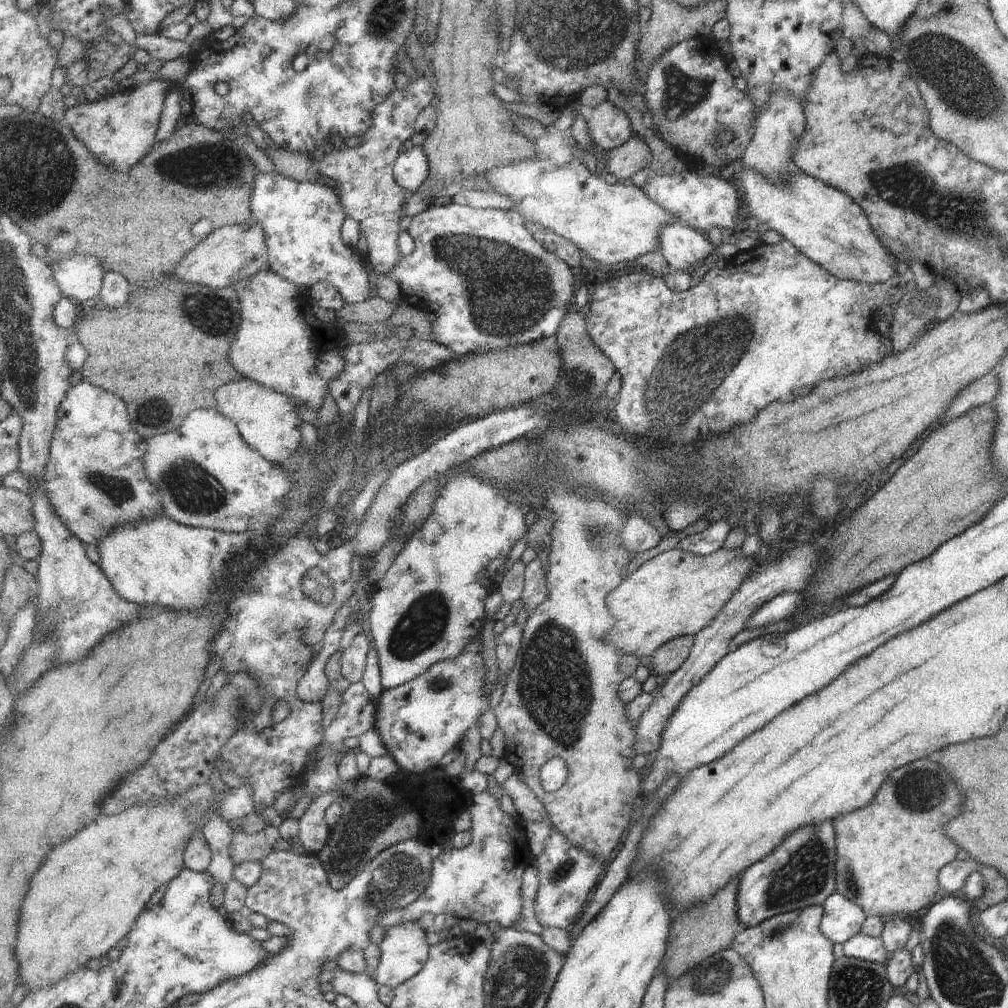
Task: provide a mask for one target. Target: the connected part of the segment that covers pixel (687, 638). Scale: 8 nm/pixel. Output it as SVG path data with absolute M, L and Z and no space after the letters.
M685 635L666 642L653 654L653 674L661 680L677 672L689 658L693 648L693 635Z

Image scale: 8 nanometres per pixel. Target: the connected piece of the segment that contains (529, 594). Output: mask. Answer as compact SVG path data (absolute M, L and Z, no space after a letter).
M535 558L527 564L524 591L521 603L530 612L541 606L549 596L548 572L543 570L543 562Z

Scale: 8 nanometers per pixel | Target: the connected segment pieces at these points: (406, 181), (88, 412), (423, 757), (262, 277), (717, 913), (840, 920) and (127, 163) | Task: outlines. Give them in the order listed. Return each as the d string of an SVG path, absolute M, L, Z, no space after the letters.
M415 145L401 152L394 164L394 175L396 181L410 194L416 193L430 175L428 154Z
M85 380L69 389L64 404L60 406L44 474L44 488L56 513L74 536L77 535L85 544L94 544L97 547L100 539L104 539L116 527L133 523L144 514L163 514L162 498L145 470L147 453L148 442L132 425L128 405L123 398Z
M479 637L456 659L439 661L407 684L382 690L377 698L376 732L387 748L388 754L397 760L402 769L416 774L427 772L437 762L441 762L441 758L447 752L459 747L465 732L478 724L485 712L492 710L491 696L485 692L487 672L489 670L485 666L485 644Z
M266 268L263 271L259 271L250 279L249 285L241 292L241 312L242 312L242 323L240 326L240 332L237 335L237 340L232 344L231 359L232 365L236 367L238 371L247 379L253 379L255 382L260 382L273 390L288 394L305 406L309 408L321 408L323 402L325 402L325 396L330 392L328 384L334 378L337 378L341 373L344 372L347 360L344 358L344 350L348 348L352 343L347 338L344 338L343 331L341 330L341 322L327 325L321 320L315 318L315 314L311 311L312 301L309 297L304 297L303 294L299 294L297 285L291 281L284 279L281 275L278 275L273 270Z
M739 877L729 881L720 888L705 903L698 903L692 908L689 917L675 917L672 922L672 932L664 961L660 964L659 973L664 973L669 987L683 975L693 970L704 958L713 956L716 952L731 946L732 940L742 931L739 916L736 914L736 902Z
M837 892L831 893L820 905L823 911L819 923L820 931L833 944L843 944L860 932L865 916L859 906Z
M153 80L137 88L127 88L113 95L103 96L94 102L77 104L67 109L64 122L101 163L115 171L128 173L156 144L157 129L169 94L166 90L167 81Z

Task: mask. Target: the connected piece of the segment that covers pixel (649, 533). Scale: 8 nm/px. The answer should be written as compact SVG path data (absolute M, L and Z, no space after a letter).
M621 508L621 513L626 516L626 525L621 532L621 541L624 542L626 549L638 554L655 548L661 542L661 533L645 518L641 518L641 514L629 514L625 508Z

